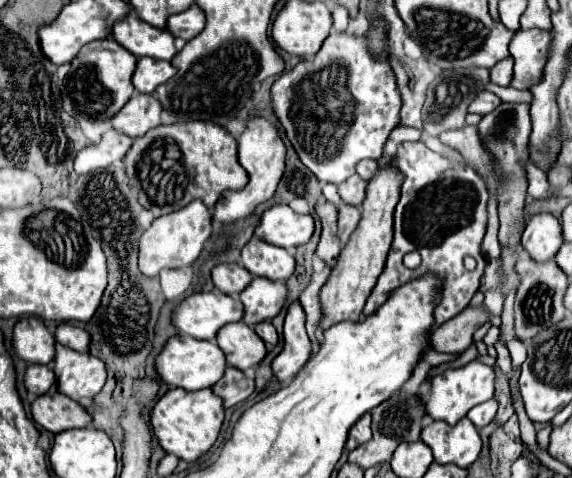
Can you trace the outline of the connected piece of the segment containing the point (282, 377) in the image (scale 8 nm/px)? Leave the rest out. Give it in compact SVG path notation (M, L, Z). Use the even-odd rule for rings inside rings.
M294 302L288 308L286 320L284 320L284 348L272 362L276 380L282 386L288 384L298 374L298 370L308 362L310 352L312 352L310 338L304 330L304 310L300 302Z

